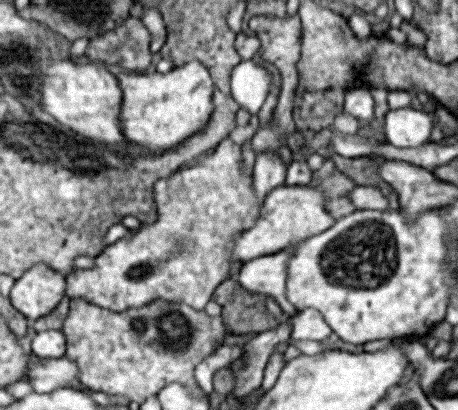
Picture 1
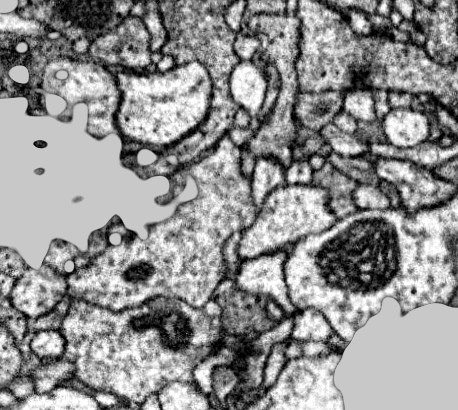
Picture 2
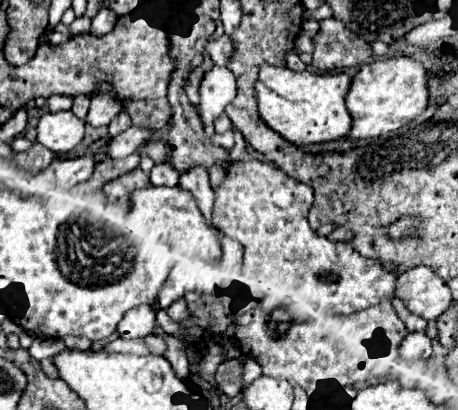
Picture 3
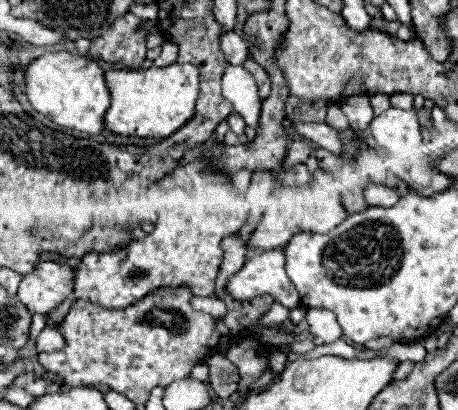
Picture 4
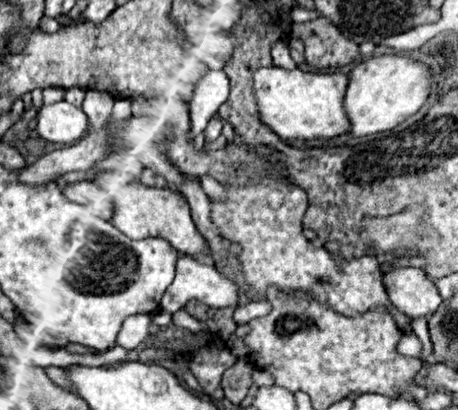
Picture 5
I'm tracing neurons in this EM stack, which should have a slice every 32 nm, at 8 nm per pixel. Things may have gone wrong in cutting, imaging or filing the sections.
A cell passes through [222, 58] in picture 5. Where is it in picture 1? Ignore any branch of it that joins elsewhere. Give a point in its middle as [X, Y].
[247, 46]

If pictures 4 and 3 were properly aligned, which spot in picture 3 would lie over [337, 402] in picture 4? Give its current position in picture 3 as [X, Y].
[118, 400]

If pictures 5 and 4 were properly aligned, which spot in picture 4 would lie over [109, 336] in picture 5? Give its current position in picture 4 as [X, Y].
[350, 330]

